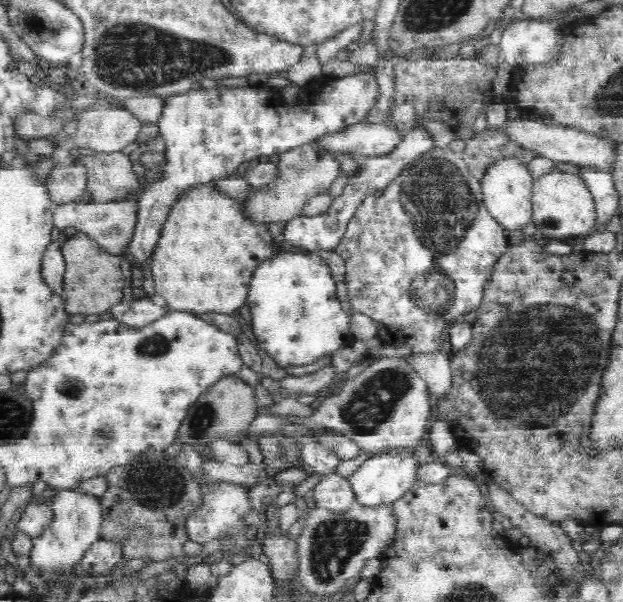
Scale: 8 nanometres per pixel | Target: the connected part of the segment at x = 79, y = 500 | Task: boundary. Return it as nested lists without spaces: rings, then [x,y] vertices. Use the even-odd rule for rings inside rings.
[[[56,488],[56,491],[57,493],[50,503],[54,512],[53,522],[44,529],[42,535],[33,539],[32,551],[29,553],[29,561],[40,571],[41,577],[52,580],[66,579],[66,577],[70,577],[73,570],[79,572],[77,566],[83,559],[84,553],[87,553],[87,549],[101,539],[101,521],[103,520],[101,504],[96,496],[88,496],[72,488]]]

